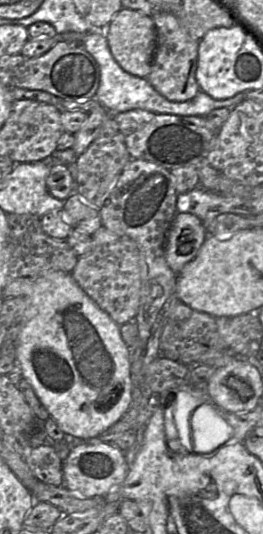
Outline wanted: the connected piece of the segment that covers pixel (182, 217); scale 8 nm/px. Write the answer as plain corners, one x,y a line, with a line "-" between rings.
177,213
169,227
165,244
165,259
169,267
179,273
196,256
206,237
201,219
191,213

